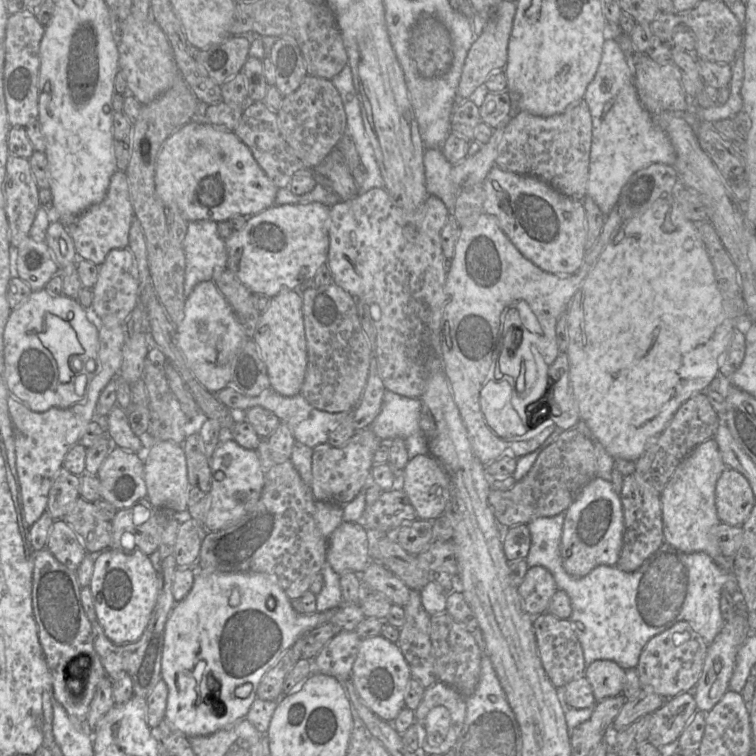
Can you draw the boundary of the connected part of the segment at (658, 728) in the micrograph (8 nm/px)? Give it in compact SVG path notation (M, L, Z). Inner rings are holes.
M681 693L667 699L659 709L651 713L648 742L655 747L676 742L697 710L691 694Z

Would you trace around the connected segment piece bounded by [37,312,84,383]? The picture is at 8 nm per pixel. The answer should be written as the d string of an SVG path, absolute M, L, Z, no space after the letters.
M72 312L68 313L68 320L47 313L44 318L44 330L37 334L42 344L53 354L59 369L59 381L62 383L70 382L75 375L70 366L71 356L84 352L70 324L72 318Z

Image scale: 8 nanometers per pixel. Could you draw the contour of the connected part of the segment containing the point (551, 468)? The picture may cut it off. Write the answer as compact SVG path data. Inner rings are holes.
M582 421L562 431L557 439L538 455L528 473L509 490L491 489L488 502L501 528L528 524L538 517L551 517L565 512L577 492L596 476L597 460L593 436Z

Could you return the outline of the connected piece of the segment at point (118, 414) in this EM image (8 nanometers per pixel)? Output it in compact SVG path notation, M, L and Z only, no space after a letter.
M116 405L103 420L113 445L127 451L139 452L142 449L140 437L132 431L126 410Z

